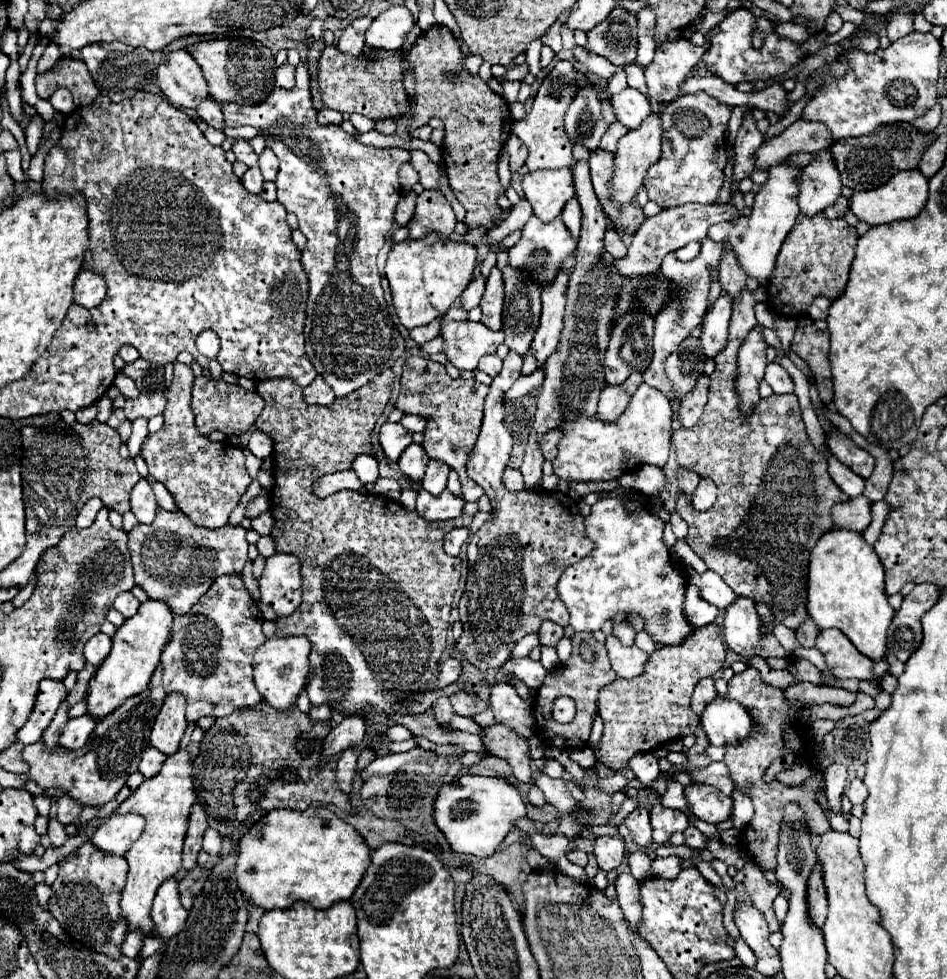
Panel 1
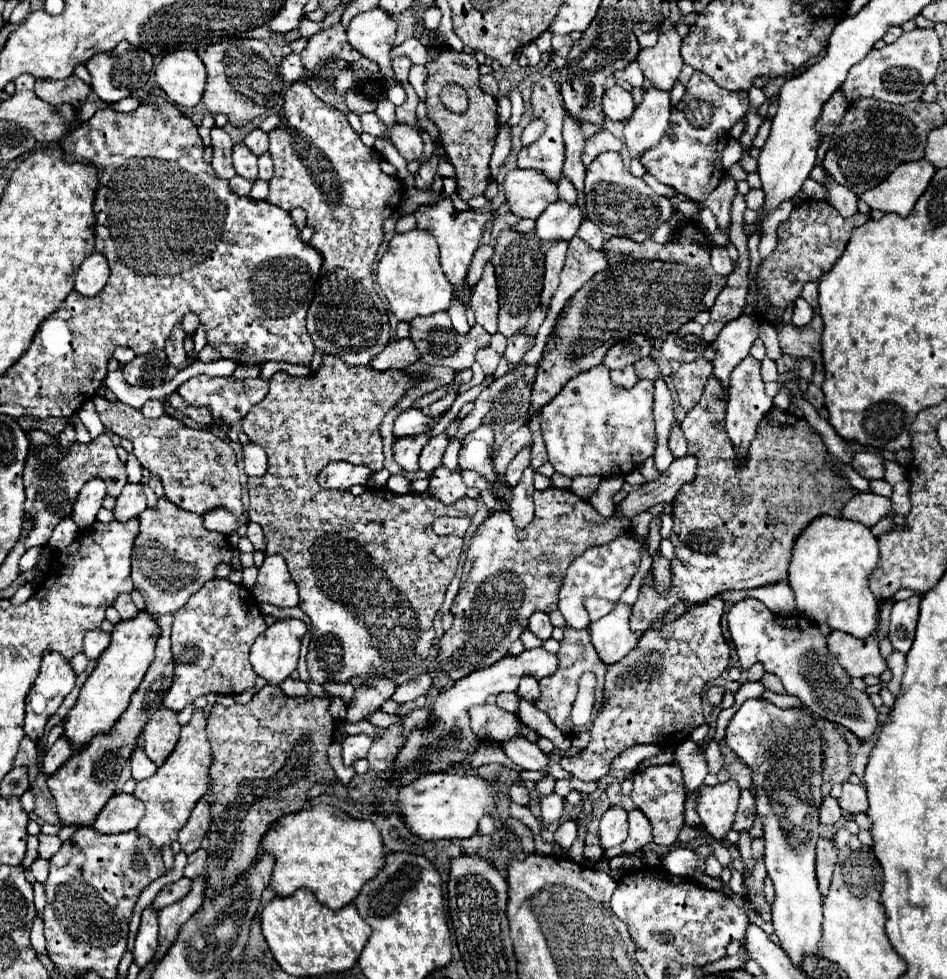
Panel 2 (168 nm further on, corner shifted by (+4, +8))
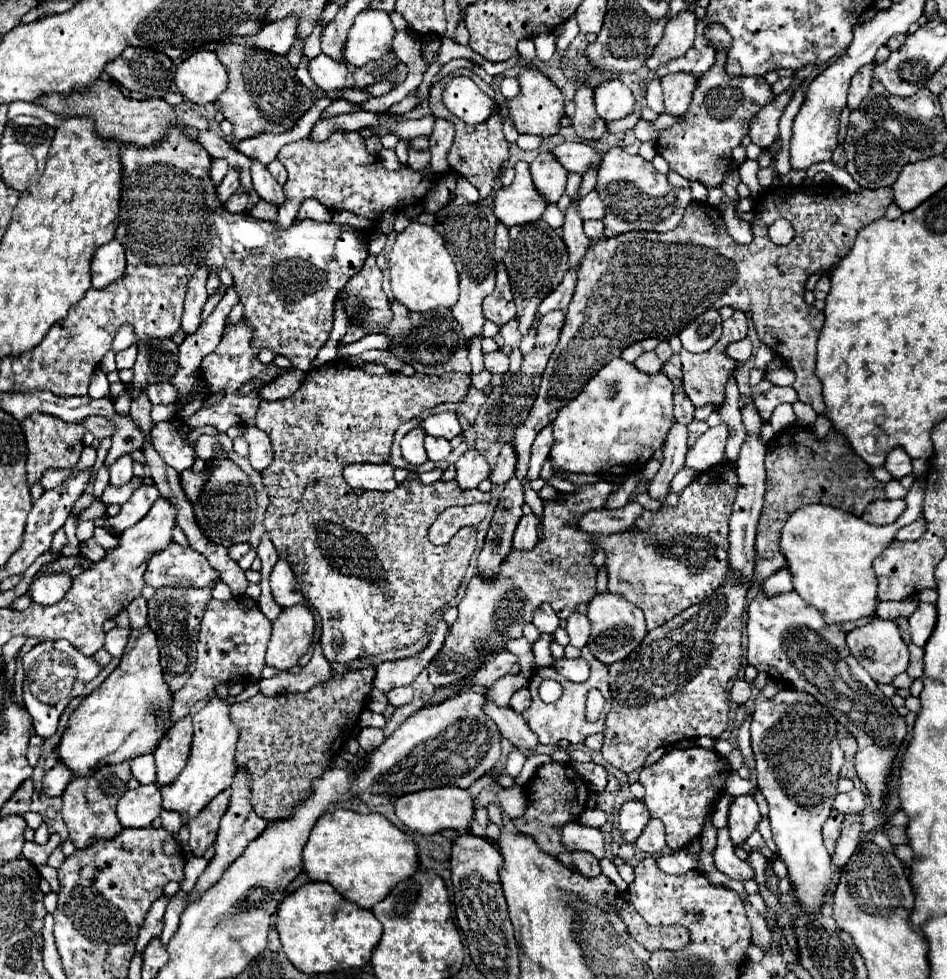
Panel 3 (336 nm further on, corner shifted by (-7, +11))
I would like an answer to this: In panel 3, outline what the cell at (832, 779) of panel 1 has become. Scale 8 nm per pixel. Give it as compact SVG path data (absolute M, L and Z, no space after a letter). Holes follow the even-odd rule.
M831 811L831 815L829 815L829 819L825 821L825 825L823 825L823 839L825 839L825 847L827 847L827 851L829 851L829 855L833 853L833 849L835 849L835 841L837 841L837 837L839 837L839 833L841 833L841 825L843 825L843 813L839 813L839 811Z

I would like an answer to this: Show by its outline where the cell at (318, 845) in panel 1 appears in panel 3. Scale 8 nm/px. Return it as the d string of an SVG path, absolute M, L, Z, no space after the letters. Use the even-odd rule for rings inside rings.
M349 809L327 811L313 825L303 849L303 873L311 881L331 883L343 899L363 909L371 909L395 883L411 877L415 869L415 843L379 813L361 815Z

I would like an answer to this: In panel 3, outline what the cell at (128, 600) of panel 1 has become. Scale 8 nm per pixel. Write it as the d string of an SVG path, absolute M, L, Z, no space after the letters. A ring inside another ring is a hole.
M137 597L135 601L131 601L131 605L127 607L127 613L131 617L133 629L141 629L147 625L147 601L143 597Z

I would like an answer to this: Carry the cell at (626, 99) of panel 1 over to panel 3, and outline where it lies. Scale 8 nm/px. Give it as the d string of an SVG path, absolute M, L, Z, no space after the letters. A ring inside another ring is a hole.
M619 79L601 83L597 89L597 113L605 121L623 119L635 111L637 99L633 91Z

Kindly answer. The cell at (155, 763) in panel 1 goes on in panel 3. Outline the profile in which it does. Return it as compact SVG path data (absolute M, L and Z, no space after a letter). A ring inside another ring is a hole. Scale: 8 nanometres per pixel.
M139 755L135 759L131 759L131 775L141 783L141 785L149 785L155 783L157 779L157 769L155 769L155 761L153 755Z

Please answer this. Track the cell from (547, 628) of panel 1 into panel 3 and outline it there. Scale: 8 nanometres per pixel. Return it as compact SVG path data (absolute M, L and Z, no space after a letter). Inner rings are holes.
M543 603L543 605L539 605L539 609L535 609L533 625L535 625L541 633L553 635L553 633L559 629L559 617L557 617L555 611L551 609L551 605Z

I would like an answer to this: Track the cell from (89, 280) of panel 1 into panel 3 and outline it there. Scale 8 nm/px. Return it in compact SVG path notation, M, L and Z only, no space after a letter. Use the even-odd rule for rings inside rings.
M115 239L95 251L91 261L93 287L103 289L109 283L121 279L123 273L125 273L125 253Z

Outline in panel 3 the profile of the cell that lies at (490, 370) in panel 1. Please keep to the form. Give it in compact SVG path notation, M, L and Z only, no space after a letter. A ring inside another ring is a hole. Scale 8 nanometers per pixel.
M493 351L493 353L485 353L485 369L489 373L505 373L509 367L509 359L503 351Z

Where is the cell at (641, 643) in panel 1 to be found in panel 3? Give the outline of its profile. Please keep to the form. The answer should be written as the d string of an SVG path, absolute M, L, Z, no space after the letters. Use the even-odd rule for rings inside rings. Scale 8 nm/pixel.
M781 569L779 573L771 575L771 579L767 579L763 583L763 593L769 597L777 597L779 593L789 593L793 591L793 579L791 579L791 573L787 573L787 569Z

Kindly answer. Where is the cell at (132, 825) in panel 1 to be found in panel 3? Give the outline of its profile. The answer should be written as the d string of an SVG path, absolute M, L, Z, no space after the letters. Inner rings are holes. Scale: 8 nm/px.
M141 785L127 791L117 803L117 817L123 827L149 827L161 813L161 793L157 785Z

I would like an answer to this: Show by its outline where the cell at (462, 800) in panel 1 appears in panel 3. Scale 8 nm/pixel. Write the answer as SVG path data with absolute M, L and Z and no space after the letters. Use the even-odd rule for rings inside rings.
M445 785L445 787L435 787L435 789L423 789L419 793L407 793L395 801L395 813L401 819L405 827L411 831L427 837L435 835L445 829L455 829L461 833L467 833L473 823L475 815L475 797L469 793L469 789Z

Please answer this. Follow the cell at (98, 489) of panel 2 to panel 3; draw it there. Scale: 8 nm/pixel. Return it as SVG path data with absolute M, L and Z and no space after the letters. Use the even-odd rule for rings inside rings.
M129 455L119 457L119 459L109 467L109 473L111 473L111 481L109 481L111 487L121 487L121 485L125 485L125 483L133 477L133 459L131 459Z

